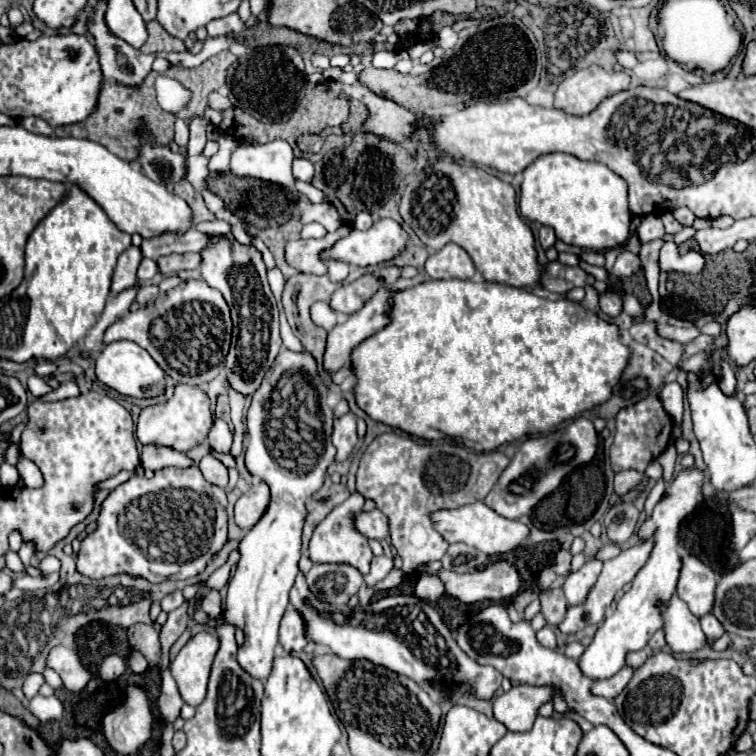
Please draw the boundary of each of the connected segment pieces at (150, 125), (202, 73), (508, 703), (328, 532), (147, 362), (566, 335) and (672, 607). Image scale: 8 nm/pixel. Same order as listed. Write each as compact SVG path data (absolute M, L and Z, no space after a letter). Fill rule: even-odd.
M150 73L140 85L130 87L130 85L118 85L104 81L100 99L96 105L96 111L80 123L80 137L88 137L90 141L96 141L110 149L114 155L126 161L136 161L142 145L142 137L138 135L138 127L144 127L144 133L154 137L156 145L170 145L174 139L174 119L176 115L164 113L156 101L154 95L154 79L158 73Z
M222 51L220 55L204 61L200 67L194 67L194 69L184 67L184 75L182 75L182 67L170 69L168 75L172 77L172 71L174 71L174 79L178 79L178 81L184 79L182 83L188 83L188 89L192 91L192 103L188 107L184 107L184 111L180 113L184 121L190 121L194 117L204 117L208 95L212 91L218 91L220 87L224 87L226 71L234 61L236 61L236 57L230 51Z
M516 685L508 693L502 693L492 703L494 719L506 725L508 731L524 733L532 729L532 723L538 715L538 707L552 699L552 687L532 687Z
M354 493L342 504L334 507L324 521L318 523L318 527L314 529L314 535L310 539L310 561L312 563L350 563L362 575L368 573L370 561L372 561L374 555L372 555L370 547L368 547L368 539L354 527L352 517L361 510L364 503L365 499L362 499L362 495Z
M114 341L106 345L96 359L96 375L108 387L130 397L156 397L164 391L166 383L166 375L158 367L158 363L150 357L146 349L142 349L134 341Z
M448 279L448 281L426 281L416 287L404 289L396 293L392 299L392 311L390 311L390 325L362 341L352 351L352 369L358 377L358 383L354 387L356 391L356 403L358 407L374 421L400 427L402 431L424 437L424 439L456 439L462 441L466 447L482 453L482 451L494 451L500 445L506 445L510 441L522 439L526 435L534 433L548 433L556 425L560 425L566 419L574 419L582 411L588 411L592 407L602 405L612 397L612 389L616 381L620 381L626 365L628 365L630 349L620 341L620 331L614 323L608 323L600 319L596 313L588 311L576 301L568 299L546 299L530 293L528 289L518 289L504 283L490 283L490 281L460 281L460 279Z
M672 595L666 605L660 601L658 607L664 619L666 643L674 653L694 653L696 649L704 647L706 635L700 629L698 619L690 613L688 605L680 601L680 597Z

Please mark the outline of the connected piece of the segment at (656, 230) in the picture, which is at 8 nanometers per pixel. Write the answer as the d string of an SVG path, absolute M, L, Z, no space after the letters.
M648 215L648 217L638 225L636 233L638 233L638 239L640 239L642 243L648 243L648 241L658 239L658 237L664 235L664 225L662 225L662 221L660 221L658 215Z

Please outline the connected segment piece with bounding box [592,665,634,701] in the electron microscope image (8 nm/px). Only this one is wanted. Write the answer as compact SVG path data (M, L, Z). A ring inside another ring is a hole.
M624 667L624 669L620 669L614 677L610 677L610 679L602 679L602 681L596 681L594 683L594 687L592 687L592 693L594 695L602 695L602 697L606 697L606 699L616 699L622 691L624 691L624 687L628 685L628 681L632 679L632 667Z

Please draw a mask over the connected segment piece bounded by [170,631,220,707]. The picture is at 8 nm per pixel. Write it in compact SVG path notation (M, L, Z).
M200 631L182 647L182 651L172 663L170 671L178 683L180 695L192 707L198 707L206 697L210 667L218 645L220 643L216 635Z

